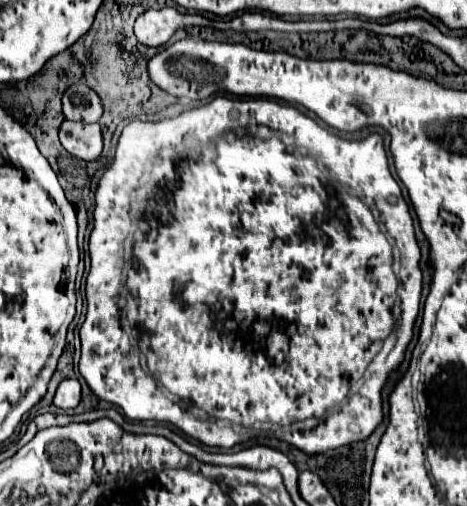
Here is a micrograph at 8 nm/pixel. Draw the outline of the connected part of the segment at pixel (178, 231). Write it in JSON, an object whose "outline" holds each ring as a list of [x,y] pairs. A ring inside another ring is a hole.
{"outline":[[[219,95],[209,105],[187,111],[181,117],[175,117],[175,119],[163,119],[163,121],[157,121],[157,123],[139,121],[139,119],[131,121],[119,137],[119,145],[117,145],[113,163],[109,165],[109,169],[103,173],[103,177],[99,181],[95,201],[97,201],[95,211],[93,211],[95,227],[93,227],[93,233],[91,233],[91,239],[89,239],[91,271],[87,275],[87,315],[85,315],[85,323],[81,325],[81,331],[79,331],[79,335],[81,335],[79,371],[85,377],[91,391],[99,399],[109,401],[117,407],[123,407],[123,413],[129,419],[139,419],[139,421],[153,419],[153,421],[168,422],[176,426],[186,436],[204,445],[219,445],[219,447],[233,447],[235,443],[245,443],[245,441],[253,439],[255,435],[259,435],[263,431],[275,433],[281,427],[293,427],[295,423],[299,423],[303,419],[309,419],[309,417],[317,417],[319,423],[313,429],[291,431],[287,438],[287,443],[297,445],[299,449],[307,451],[309,455],[325,453],[325,451],[341,447],[341,445],[351,445],[355,441],[367,439],[373,433],[373,425],[377,427],[377,423],[381,423],[381,389],[387,381],[387,375],[403,361],[403,353],[405,353],[411,341],[411,335],[413,335],[413,323],[415,323],[417,313],[419,313],[421,279],[423,279],[421,269],[419,269],[421,251],[419,251],[419,245],[415,241],[413,219],[409,215],[409,205],[405,203],[397,181],[389,173],[387,155],[385,155],[385,149],[383,149],[383,139],[377,133],[367,135],[361,141],[347,141],[347,139],[341,139],[337,135],[325,135],[323,129],[313,119],[307,119],[295,107],[281,104],[275,99],[265,97],[230,99]],[[251,125],[255,125],[255,129],[257,127],[267,127],[275,133],[275,137],[271,137],[267,141],[261,141],[255,135],[247,135],[247,133],[239,135],[237,131],[227,131],[227,129],[251,129]],[[131,193],[137,195],[137,197],[139,195],[145,197],[143,219],[147,221],[147,233],[145,235],[135,235],[135,259],[133,259],[131,269],[127,271],[127,319],[135,329],[139,329],[139,335],[141,335],[139,347],[147,355],[147,365],[149,365],[151,375],[147,375],[147,367],[141,363],[141,351],[131,343],[129,335],[123,331],[123,325],[119,325],[121,323],[119,295],[123,291],[123,281],[125,281],[125,275],[123,275],[125,251],[123,251],[123,247],[125,247],[125,239],[127,239],[129,229],[131,229],[131,217],[129,217]],[[357,197],[363,197],[363,201],[373,203],[375,209],[379,209],[379,215],[383,217],[383,225],[394,239],[393,259],[395,259],[395,271],[397,271],[395,275],[400,279],[398,300],[396,302],[397,279],[391,271],[391,243],[387,241],[387,237],[381,231],[379,223],[371,215],[369,207]],[[309,217],[319,217],[319,223],[313,223],[313,225],[307,223]],[[391,307],[392,310],[397,310],[397,307],[401,309],[399,329],[395,329],[395,335],[398,339],[397,344],[393,347],[393,351],[387,355],[385,363],[375,367],[375,371],[369,377],[365,377],[365,383],[359,387],[359,391],[355,395],[351,395],[347,399],[347,403],[341,405],[341,401],[349,393],[349,385],[363,377],[369,361],[373,359],[373,353],[369,349],[373,345],[379,345],[379,341],[385,341],[387,335],[393,331],[395,319],[391,315]],[[315,325],[317,327],[331,327],[331,335],[329,333],[317,333],[319,329]],[[187,401],[197,405],[203,411],[205,417],[199,419],[197,415],[190,413],[189,407],[183,409],[181,403],[187,403]],[[335,405],[341,405],[341,407],[337,411],[329,411]]]}

